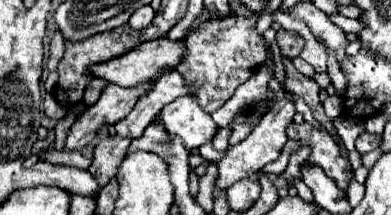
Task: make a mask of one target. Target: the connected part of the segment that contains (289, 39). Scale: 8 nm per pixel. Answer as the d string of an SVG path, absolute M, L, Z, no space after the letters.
M278 29L276 31L276 43L280 45L280 51L284 57L298 57L304 49L304 39L302 35L298 33L292 33L292 31L284 31L284 29Z

